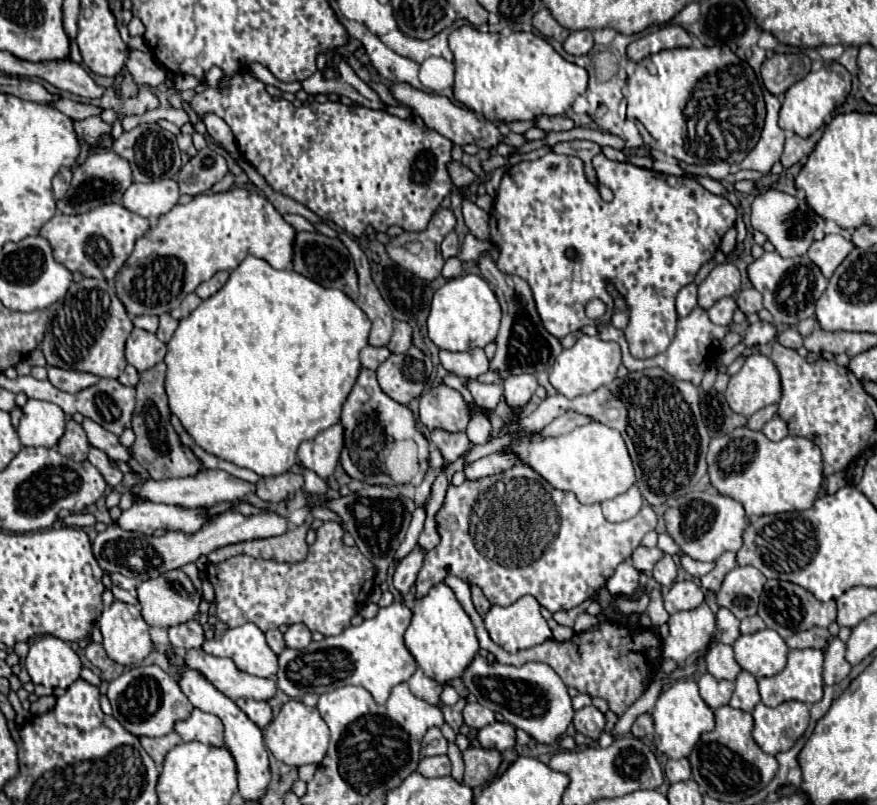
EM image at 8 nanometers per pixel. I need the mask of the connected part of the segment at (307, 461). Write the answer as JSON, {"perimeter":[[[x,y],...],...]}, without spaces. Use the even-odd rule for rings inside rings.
{"perimeter":[[[335,424],[313,440],[301,442],[297,450],[299,464],[307,470],[313,470],[321,478],[329,478],[339,462],[339,454],[343,448],[343,426]]]}

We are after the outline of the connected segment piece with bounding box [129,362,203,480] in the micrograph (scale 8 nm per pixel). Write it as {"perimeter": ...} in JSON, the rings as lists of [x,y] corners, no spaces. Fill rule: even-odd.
{"perimeter":[[[165,362],[155,364],[153,368],[139,374],[137,382],[137,406],[133,412],[133,432],[135,442],[129,448],[129,454],[151,474],[153,480],[167,480],[167,478],[187,478],[195,476],[201,470],[201,460],[181,442],[179,434],[173,430],[169,422],[169,406],[167,394],[163,388],[165,382]]]}

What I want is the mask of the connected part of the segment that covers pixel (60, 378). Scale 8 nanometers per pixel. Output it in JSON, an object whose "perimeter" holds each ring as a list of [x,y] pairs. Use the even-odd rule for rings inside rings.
{"perimeter":[[[49,366],[49,382],[63,390],[63,392],[79,392],[79,390],[85,390],[93,384],[99,382],[99,378],[95,374],[87,374],[87,372],[77,372],[77,370],[63,370],[63,368],[55,368],[55,366]]]}

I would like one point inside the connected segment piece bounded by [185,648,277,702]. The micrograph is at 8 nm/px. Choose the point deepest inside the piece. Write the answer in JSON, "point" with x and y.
{"point":[221,672]}

